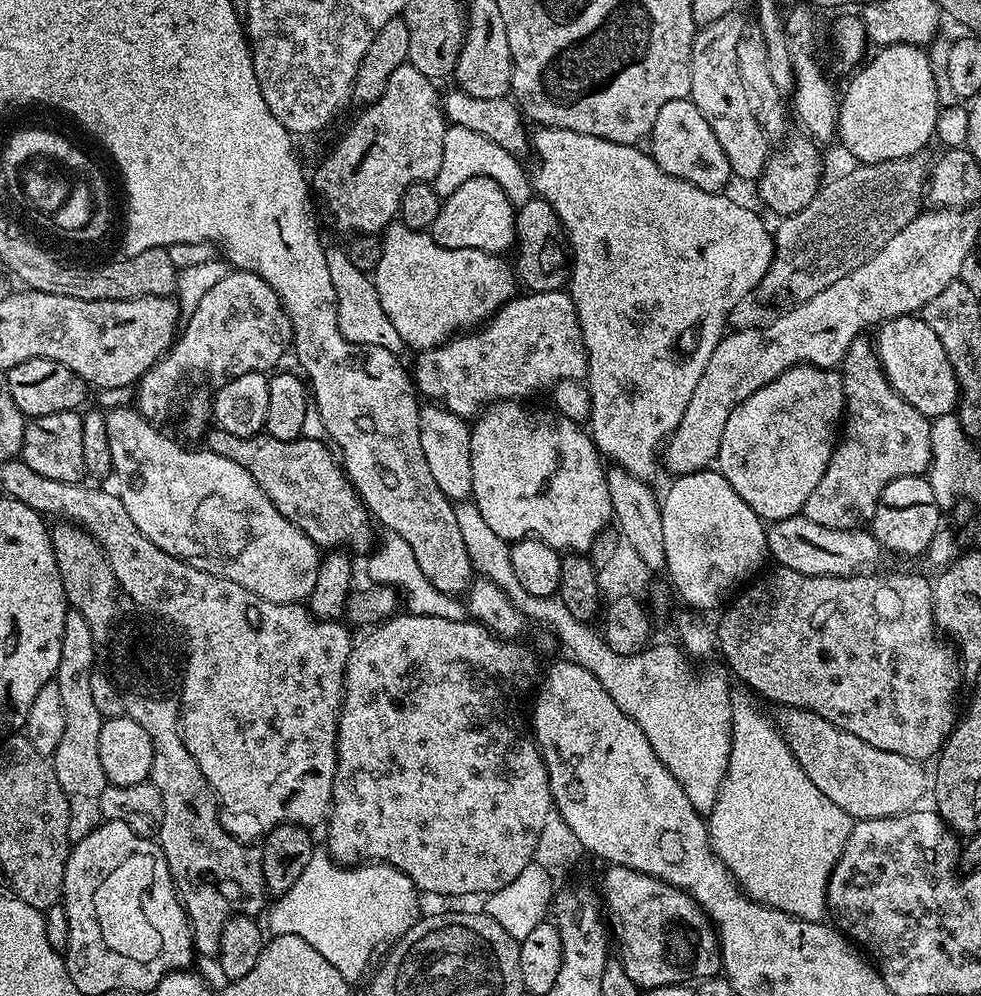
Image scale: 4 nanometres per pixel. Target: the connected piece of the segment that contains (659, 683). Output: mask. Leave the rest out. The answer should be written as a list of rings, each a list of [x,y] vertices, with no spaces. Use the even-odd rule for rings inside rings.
[[[460,502],[455,505],[455,510],[458,518],[458,534],[462,534],[462,543],[466,545],[466,554],[470,558],[473,569],[483,579],[494,582],[494,586],[501,588],[507,594],[508,601],[525,618],[529,621],[538,620],[552,630],[553,634],[560,639],[561,646],[568,651],[565,653],[570,654],[571,659],[575,660],[577,664],[590,670],[590,674],[594,674],[598,678],[598,682],[602,682],[602,686],[606,686],[606,692],[610,694],[610,698],[614,698],[618,710],[622,710],[622,714],[634,718],[634,722],[638,722],[638,726],[642,726],[642,734],[646,734],[646,738],[650,738],[650,746],[654,746],[654,754],[658,754],[662,766],[666,766],[666,770],[670,770],[670,774],[674,774],[674,778],[678,778],[682,790],[686,790],[686,798],[690,798],[692,805],[701,814],[711,812],[712,807],[716,804],[718,790],[724,781],[726,766],[730,758],[732,692],[730,687],[728,688],[727,682],[716,672],[696,673],[688,665],[690,660],[683,647],[677,646],[675,643],[673,643],[674,645],[653,643],[643,652],[633,656],[614,654],[614,650],[610,650],[610,646],[599,631],[594,632],[593,627],[578,622],[578,618],[570,618],[570,610],[563,604],[560,595],[538,598],[534,594],[526,594],[526,590],[522,590],[518,577],[514,575],[509,541],[498,538],[498,534],[494,534],[494,530],[490,530],[490,522],[482,522],[482,514],[476,504]]]

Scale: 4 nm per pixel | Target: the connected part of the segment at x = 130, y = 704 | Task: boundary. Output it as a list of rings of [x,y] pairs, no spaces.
[[[128,696],[128,700],[124,703],[124,715],[134,718],[134,722],[138,722],[138,726],[142,726],[142,730],[146,730],[146,734],[150,734],[150,742],[154,746],[154,762],[152,763],[152,775],[150,777],[151,784],[156,787],[158,794],[162,794],[162,826],[158,833],[158,843],[161,850],[164,851],[164,857],[168,863],[168,869],[172,875],[172,880],[176,884],[176,892],[180,895],[180,901],[184,904],[184,913],[188,916],[188,921],[192,927],[192,944],[197,953],[200,952],[204,956],[215,957],[220,951],[220,927],[225,924],[231,916],[250,916],[259,917],[265,911],[266,900],[264,904],[264,896],[269,895],[268,887],[264,884],[264,875],[262,874],[262,858],[260,857],[261,849],[256,848],[252,844],[243,844],[240,840],[235,840],[230,833],[224,829],[224,824],[220,821],[220,816],[216,813],[218,809],[218,800],[211,788],[209,788],[206,778],[202,774],[202,770],[198,770],[198,762],[194,762],[194,754],[190,754],[190,750],[186,750],[184,745],[184,736],[179,730],[180,708],[172,708],[172,704],[156,704],[156,700],[136,700],[136,696]]]

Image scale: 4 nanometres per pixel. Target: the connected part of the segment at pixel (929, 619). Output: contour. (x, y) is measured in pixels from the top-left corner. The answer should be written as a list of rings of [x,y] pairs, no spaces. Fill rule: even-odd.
[[[776,566],[773,569],[773,572],[765,571],[759,578],[753,579],[747,585],[749,588],[728,609],[725,607],[719,613],[720,625],[717,623],[714,628],[718,652],[719,655],[724,655],[733,674],[742,683],[749,684],[744,686],[751,689],[757,697],[760,695],[773,700],[773,705],[810,710],[826,718],[826,722],[834,722],[838,730],[846,730],[846,734],[854,734],[854,738],[862,738],[862,742],[878,746],[878,750],[890,750],[890,754],[902,754],[902,758],[917,762],[928,759],[931,761],[944,747],[948,735],[957,724],[956,695],[960,692],[960,680],[962,681],[962,665],[957,649],[941,635],[936,626],[932,609],[933,581],[924,576],[915,576],[912,572],[872,572],[869,576],[807,576],[789,568]]]

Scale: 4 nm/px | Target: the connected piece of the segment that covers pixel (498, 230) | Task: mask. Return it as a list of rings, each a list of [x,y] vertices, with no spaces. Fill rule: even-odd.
[[[479,176],[470,178],[470,182],[462,182],[454,194],[441,199],[441,209],[430,229],[430,234],[438,246],[446,246],[450,250],[482,250],[504,254],[516,242],[516,210],[517,205],[510,202],[506,190],[494,182],[494,178]]]

